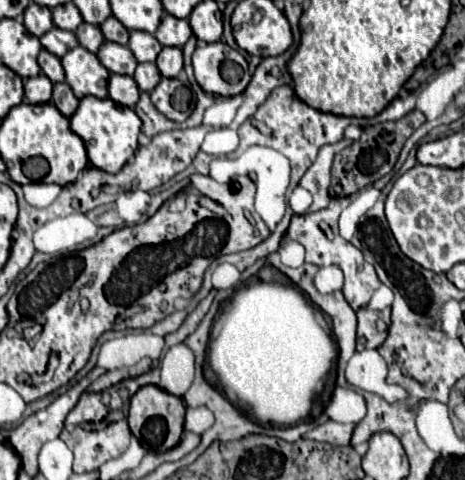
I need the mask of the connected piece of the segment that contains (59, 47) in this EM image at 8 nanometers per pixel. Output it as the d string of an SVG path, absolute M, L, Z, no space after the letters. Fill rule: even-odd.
M52 27L48 33L44 33L40 37L40 43L42 43L42 47L46 47L56 57L62 57L66 51L70 51L70 49L74 49L78 45L78 39L76 39L76 35L72 31Z

